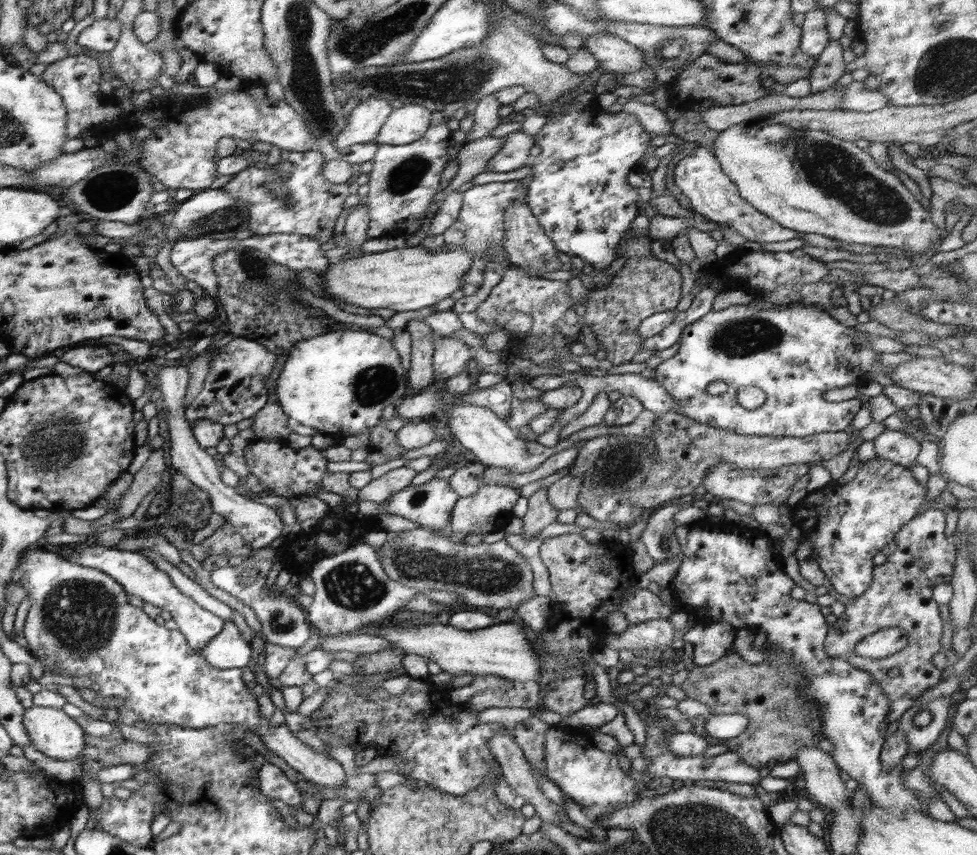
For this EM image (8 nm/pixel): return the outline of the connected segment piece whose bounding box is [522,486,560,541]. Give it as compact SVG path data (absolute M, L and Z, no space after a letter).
M542 486L539 491L528 497L528 510L522 522L524 523L524 538L527 541L533 539L533 535L542 531L550 524L558 522L560 509L550 504L547 487Z

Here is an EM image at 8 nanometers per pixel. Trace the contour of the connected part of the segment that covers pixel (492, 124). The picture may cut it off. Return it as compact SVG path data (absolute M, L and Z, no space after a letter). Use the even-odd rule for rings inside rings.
M493 93L478 102L476 110L472 113L472 117L474 117L474 128L466 136L465 145L476 141L476 139L489 137L490 133L505 121L498 114L500 107L501 105L496 101Z

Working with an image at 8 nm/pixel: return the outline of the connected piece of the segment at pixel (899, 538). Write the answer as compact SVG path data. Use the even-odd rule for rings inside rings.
M933 506L917 514L895 534L894 541L898 547L887 556L892 568L874 568L873 582L862 596L848 599L838 594L812 555L799 562L799 572L808 583L814 587L824 586L836 602L846 607L837 622L828 626L824 640L826 656L846 660L856 668L870 672L874 682L886 691L890 699L890 713L886 717L888 724L900 719L908 708L916 704L923 692L941 681L942 670L932 661L941 649L944 620L940 617L940 605L932 597L934 588L942 583L950 583L954 572L955 543L944 535L946 511L941 506ZM892 627L901 628L908 636L908 645L898 654L886 659L866 659L854 652L856 644L866 636ZM892 668L898 668L900 673L890 676Z

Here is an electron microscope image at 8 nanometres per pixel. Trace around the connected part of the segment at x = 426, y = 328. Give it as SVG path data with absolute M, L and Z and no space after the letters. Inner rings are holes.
M418 319L408 321L404 329L411 336L411 365L407 373L409 393L418 394L434 383L433 341L439 338L439 334L423 320Z

